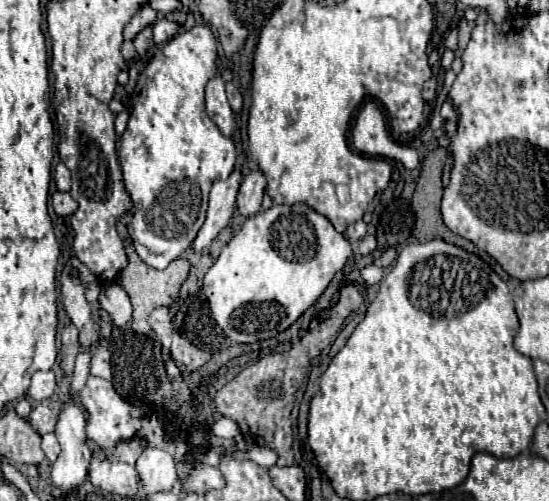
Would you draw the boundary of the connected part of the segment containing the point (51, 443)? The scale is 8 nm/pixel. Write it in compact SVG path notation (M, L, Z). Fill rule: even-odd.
M54 432L42 436L42 450L44 450L44 454L46 454L46 458L48 458L50 462L54 462L54 460L58 458L58 454L60 454L60 444L58 444Z

